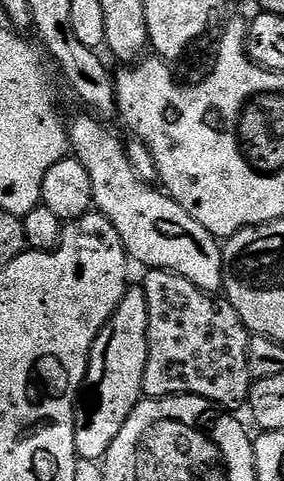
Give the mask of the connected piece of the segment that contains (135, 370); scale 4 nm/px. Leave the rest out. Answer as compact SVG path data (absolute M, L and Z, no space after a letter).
M142 287L128 288L117 311L100 331L91 348L87 374L79 387L75 406L75 456L81 461L102 462L125 419L143 397L143 376L147 362L149 307Z

